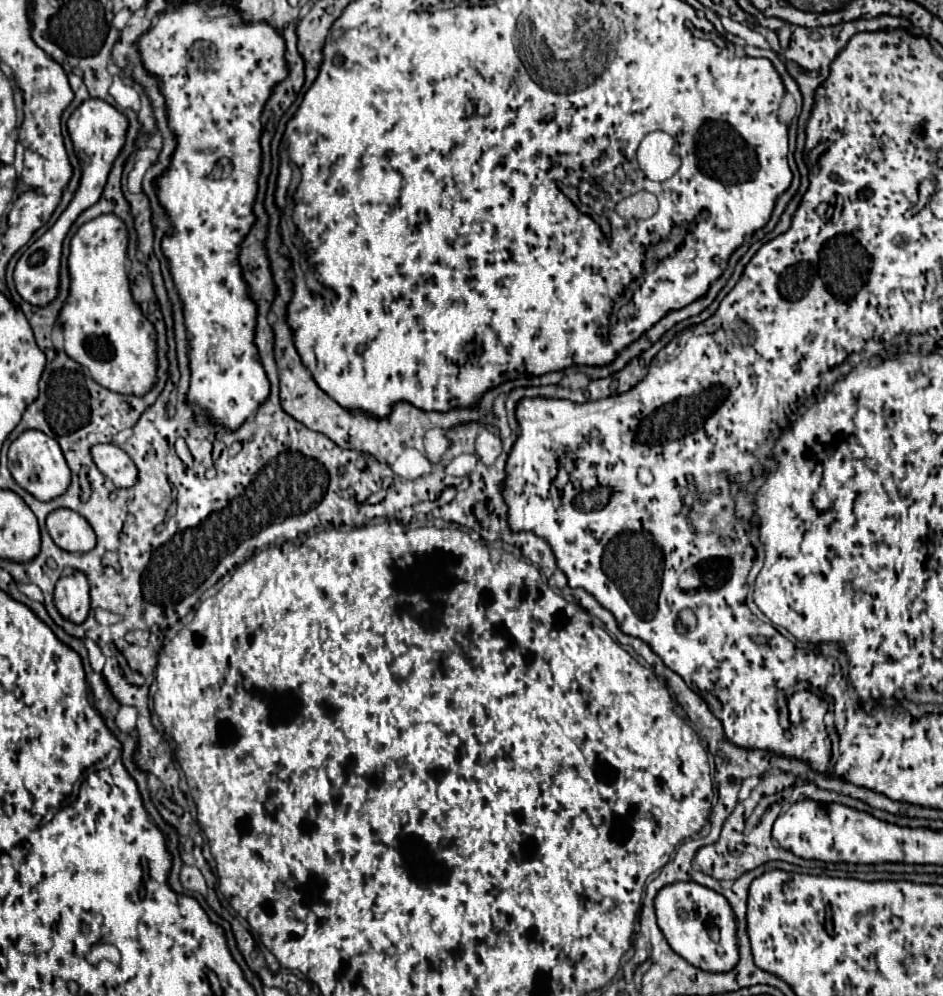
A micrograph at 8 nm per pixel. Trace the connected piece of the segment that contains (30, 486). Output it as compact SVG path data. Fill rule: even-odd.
M25 430L11 444L11 448L9 448L9 470L15 478L15 482L41 502L47 502L47 500L53 500L53 498L65 494L65 490L71 484L71 470L67 466L67 460L63 456L57 440L39 432L39 430Z

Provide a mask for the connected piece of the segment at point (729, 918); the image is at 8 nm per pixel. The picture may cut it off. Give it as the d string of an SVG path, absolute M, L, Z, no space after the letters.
M675 882L659 890L655 898L657 924L669 946L699 970L723 974L739 962L737 922L731 904L725 896L695 882Z

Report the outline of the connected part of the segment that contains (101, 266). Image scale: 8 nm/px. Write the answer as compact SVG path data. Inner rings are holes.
M103 214L83 224L71 240L69 274L71 292L65 308L61 310L61 326L65 336L65 352L85 366L93 380L117 394L145 396L157 384L157 340L155 326L143 316L141 308L131 296L129 272L127 272L127 244L129 232L121 218L115 214Z

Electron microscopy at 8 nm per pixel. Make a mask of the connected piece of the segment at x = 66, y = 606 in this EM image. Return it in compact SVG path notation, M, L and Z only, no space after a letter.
M81 572L63 576L55 586L55 606L59 614L73 624L83 624L87 620L89 600L89 582Z

